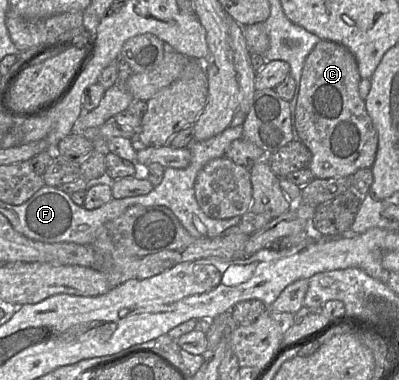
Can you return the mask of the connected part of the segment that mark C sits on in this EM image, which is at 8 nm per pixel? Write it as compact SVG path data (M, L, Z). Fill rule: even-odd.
M321 39L305 59L295 109L295 127L299 136L299 141L302 142L311 153L311 161L308 165L308 169L312 172L314 178L329 179L347 177L353 175L360 169L372 168L374 164L378 147L378 135L372 123L372 120L368 115L366 104L359 94L359 83L361 79L362 78L358 70L358 65L355 56L352 54L350 50L348 50L347 47L337 42Z

